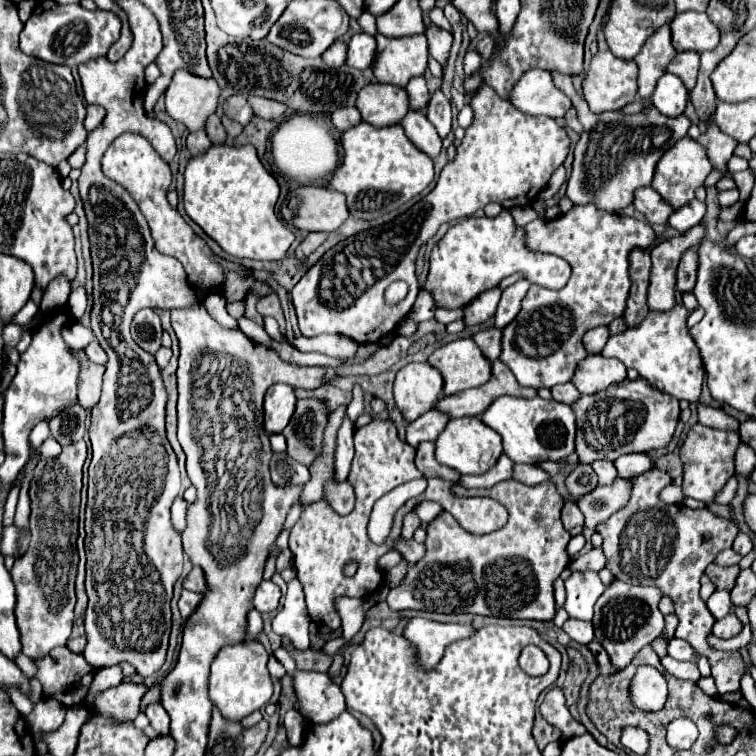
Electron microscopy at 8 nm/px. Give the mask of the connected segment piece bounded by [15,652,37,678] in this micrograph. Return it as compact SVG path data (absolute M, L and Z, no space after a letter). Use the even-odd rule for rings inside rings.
M22 652L16 657L15 663L29 678L35 676L37 667L34 665L32 659L24 655Z

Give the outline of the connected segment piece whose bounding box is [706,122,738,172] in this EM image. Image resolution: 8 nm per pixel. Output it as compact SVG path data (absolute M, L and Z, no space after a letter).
M714 122L706 126L706 134L710 136L710 142L708 142L708 146L706 146L710 162L714 162L714 166L716 166L718 170L726 172L726 162L730 160L730 156L732 156L734 148L738 146L738 142L736 142L734 138L722 134Z

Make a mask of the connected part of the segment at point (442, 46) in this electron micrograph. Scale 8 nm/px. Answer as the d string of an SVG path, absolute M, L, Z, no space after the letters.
M430 26L426 30L426 38L428 38L428 46L430 46L430 54L442 64L446 66L450 48L452 48L452 34L446 30L440 30L438 26Z

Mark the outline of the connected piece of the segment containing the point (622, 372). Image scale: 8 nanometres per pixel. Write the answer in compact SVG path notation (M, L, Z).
M592 354L578 364L572 384L582 394L594 394L622 380L626 380L626 366L620 360L604 358L602 354Z

